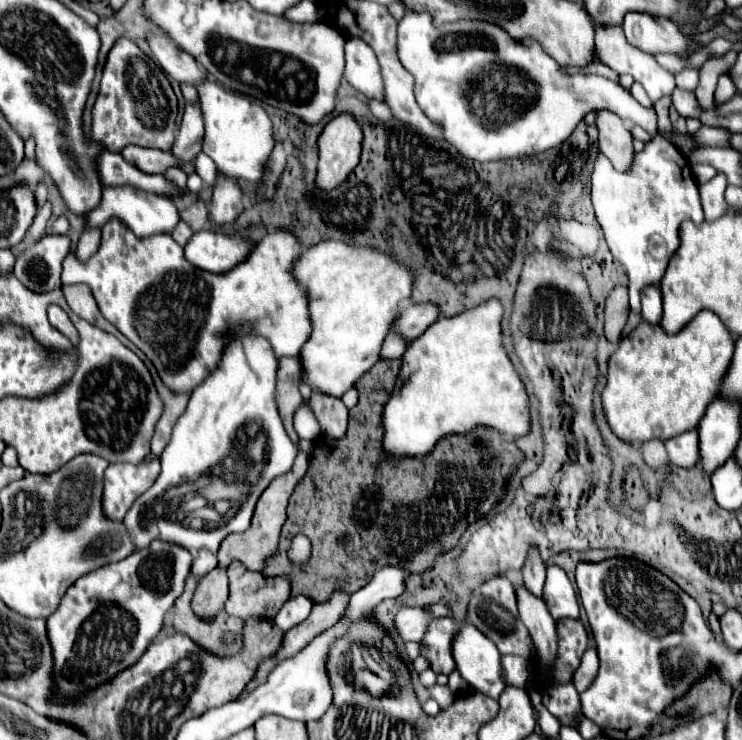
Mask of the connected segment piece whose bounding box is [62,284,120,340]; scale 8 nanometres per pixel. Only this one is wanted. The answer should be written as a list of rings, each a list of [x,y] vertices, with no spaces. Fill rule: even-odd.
[[[82,284],[62,286],[62,292],[64,292],[64,296],[66,296],[68,306],[70,306],[80,318],[84,318],[86,322],[98,326],[98,328],[104,330],[104,332],[114,334],[114,336],[120,340],[120,332],[118,332],[108,320],[104,320],[104,318],[100,316],[100,310],[98,310],[98,306],[96,306],[96,302],[94,302],[94,298],[92,298],[92,294],[88,292],[86,286],[82,286]]]

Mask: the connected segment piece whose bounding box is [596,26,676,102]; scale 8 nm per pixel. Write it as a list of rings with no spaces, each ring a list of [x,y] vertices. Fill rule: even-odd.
[[[602,26],[602,28],[596,28],[596,48],[598,48],[600,60],[606,66],[610,66],[612,70],[616,70],[618,74],[630,74],[636,82],[640,82],[652,102],[658,102],[662,96],[670,96],[672,94],[672,90],[676,86],[674,80],[672,80],[672,74],[668,70],[664,70],[662,66],[658,66],[656,60],[652,56],[648,56],[646,52],[640,52],[638,48],[632,48],[626,42],[626,36],[624,36],[624,32],[622,32],[620,26]]]

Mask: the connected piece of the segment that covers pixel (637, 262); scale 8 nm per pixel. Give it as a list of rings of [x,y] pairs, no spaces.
[[[654,136],[644,150],[634,156],[634,164],[628,172],[616,172],[610,160],[600,154],[592,174],[592,202],[610,252],[628,274],[630,308],[640,314],[640,290],[660,284],[670,258],[680,246],[680,224],[685,220],[704,222],[690,162],[662,136]]]

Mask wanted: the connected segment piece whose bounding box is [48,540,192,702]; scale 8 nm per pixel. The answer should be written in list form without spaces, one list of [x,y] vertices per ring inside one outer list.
[[[154,540],[148,548],[102,566],[68,588],[58,610],[48,618],[48,636],[54,650],[54,684],[60,702],[104,684],[138,662],[160,632],[164,614],[184,592],[190,566],[192,554],[186,548]]]

